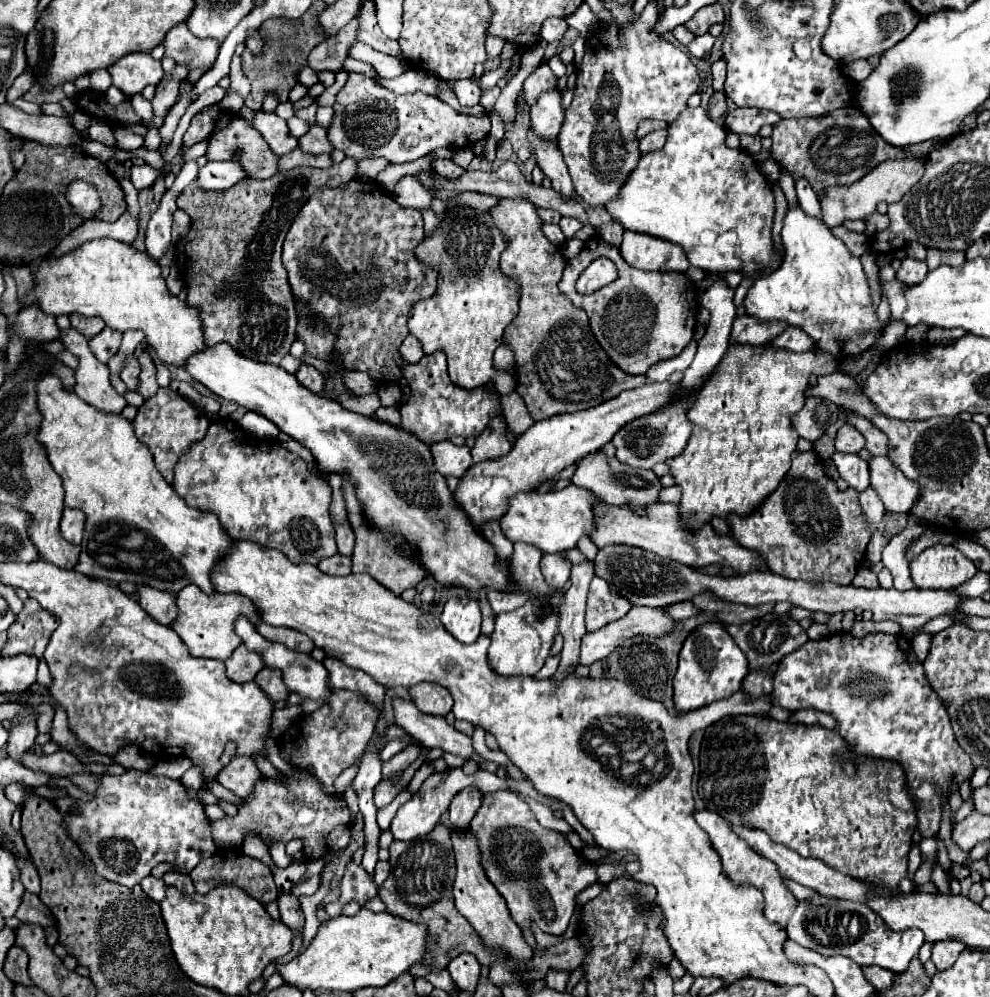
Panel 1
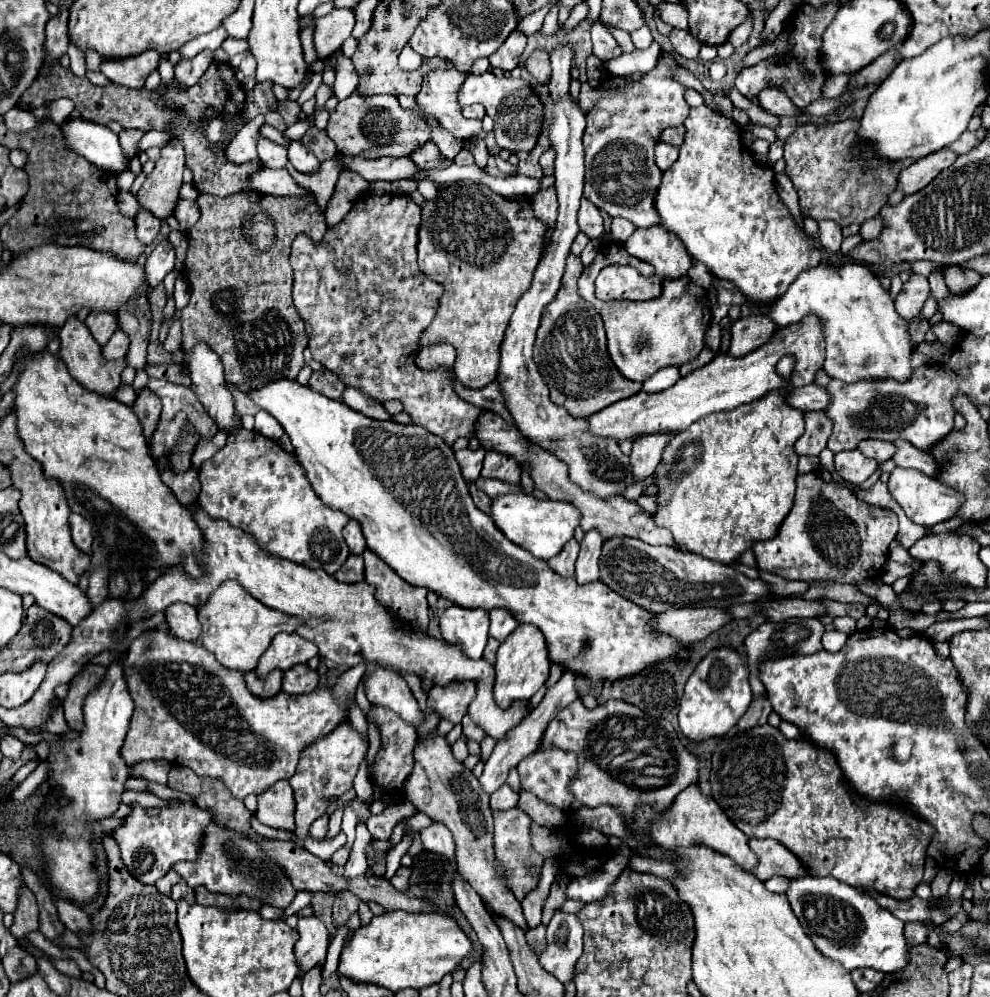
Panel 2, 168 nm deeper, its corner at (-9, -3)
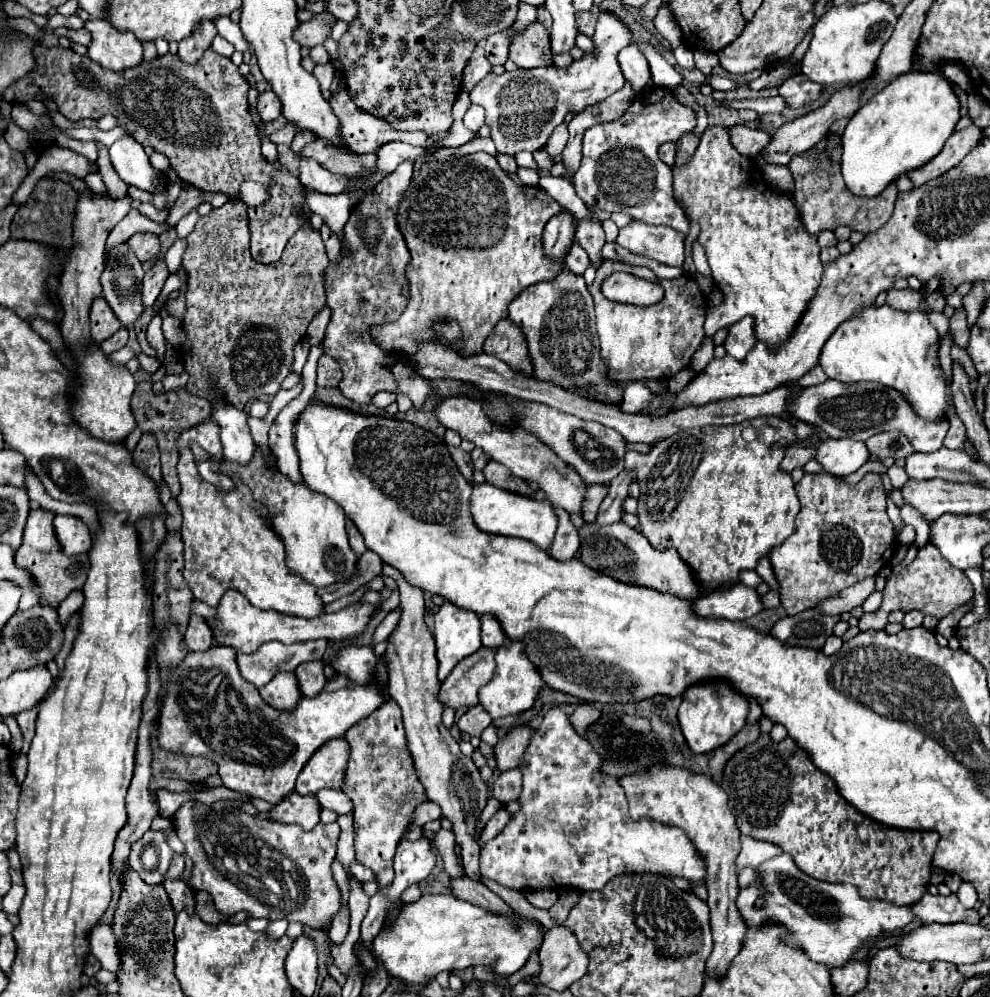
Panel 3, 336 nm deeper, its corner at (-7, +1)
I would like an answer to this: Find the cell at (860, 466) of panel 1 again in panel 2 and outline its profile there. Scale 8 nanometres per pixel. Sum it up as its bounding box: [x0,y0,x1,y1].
[834,450,878,484]

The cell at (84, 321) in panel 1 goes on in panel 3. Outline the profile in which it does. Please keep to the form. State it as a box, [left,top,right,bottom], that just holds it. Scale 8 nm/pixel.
[90,296,120,344]

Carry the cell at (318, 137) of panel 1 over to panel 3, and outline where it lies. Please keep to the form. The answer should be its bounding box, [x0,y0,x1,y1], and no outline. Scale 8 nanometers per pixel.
[292,130,316,154]

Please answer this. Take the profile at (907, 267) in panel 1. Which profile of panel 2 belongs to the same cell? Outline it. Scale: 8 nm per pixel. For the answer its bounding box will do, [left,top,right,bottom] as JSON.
[894,274,930,320]

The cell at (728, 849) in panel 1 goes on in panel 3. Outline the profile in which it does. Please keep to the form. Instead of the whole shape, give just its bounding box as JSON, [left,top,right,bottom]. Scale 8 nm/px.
[620,766,744,976]

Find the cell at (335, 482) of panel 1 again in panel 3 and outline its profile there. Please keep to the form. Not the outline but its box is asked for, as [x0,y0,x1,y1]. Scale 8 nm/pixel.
[346,520,366,556]

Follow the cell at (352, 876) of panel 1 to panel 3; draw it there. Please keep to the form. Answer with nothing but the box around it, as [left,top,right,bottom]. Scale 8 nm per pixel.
[414,800,440,826]

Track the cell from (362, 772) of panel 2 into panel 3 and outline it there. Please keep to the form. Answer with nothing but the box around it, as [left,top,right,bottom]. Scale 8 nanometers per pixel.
[372,606,400,646]

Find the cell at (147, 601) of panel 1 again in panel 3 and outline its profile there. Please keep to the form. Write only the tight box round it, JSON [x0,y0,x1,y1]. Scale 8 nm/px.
[184,614,212,650]

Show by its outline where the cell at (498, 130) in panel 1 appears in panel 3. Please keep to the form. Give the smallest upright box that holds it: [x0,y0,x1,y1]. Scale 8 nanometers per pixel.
[496,153,518,173]

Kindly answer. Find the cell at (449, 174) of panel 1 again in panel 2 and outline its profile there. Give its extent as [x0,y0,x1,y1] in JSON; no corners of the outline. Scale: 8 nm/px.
[409,142,452,170]

